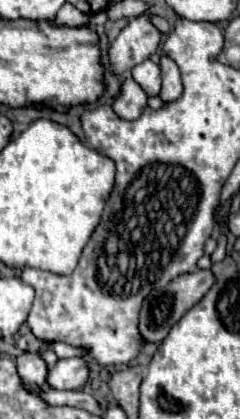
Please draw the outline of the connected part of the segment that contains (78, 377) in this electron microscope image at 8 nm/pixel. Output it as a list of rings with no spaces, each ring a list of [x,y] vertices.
[[[80,357],[62,359],[48,369],[46,381],[52,389],[80,389],[86,383],[88,369]]]

